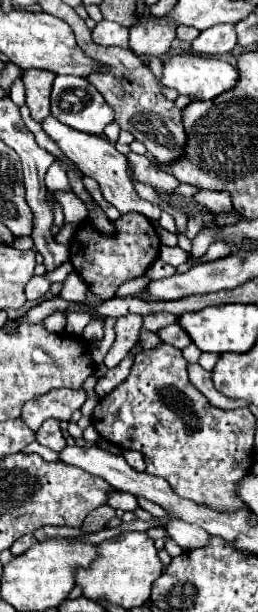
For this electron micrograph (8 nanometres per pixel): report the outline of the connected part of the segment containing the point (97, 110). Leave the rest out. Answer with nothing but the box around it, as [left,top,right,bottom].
[51,76,113,134]

